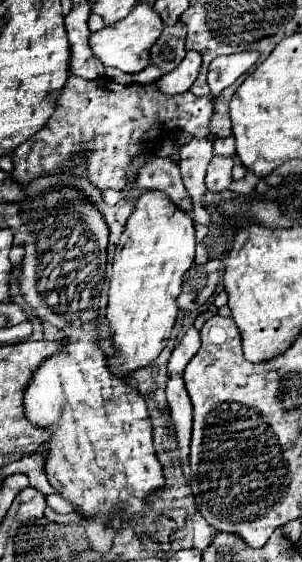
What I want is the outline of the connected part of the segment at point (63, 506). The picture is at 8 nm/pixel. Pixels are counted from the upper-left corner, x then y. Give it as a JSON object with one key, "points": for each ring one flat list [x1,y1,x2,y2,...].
{"points":[[51,494,46,496,47,505,59,514,68,514,77,512,77,508,71,505,69,501,63,499,59,494]]}

